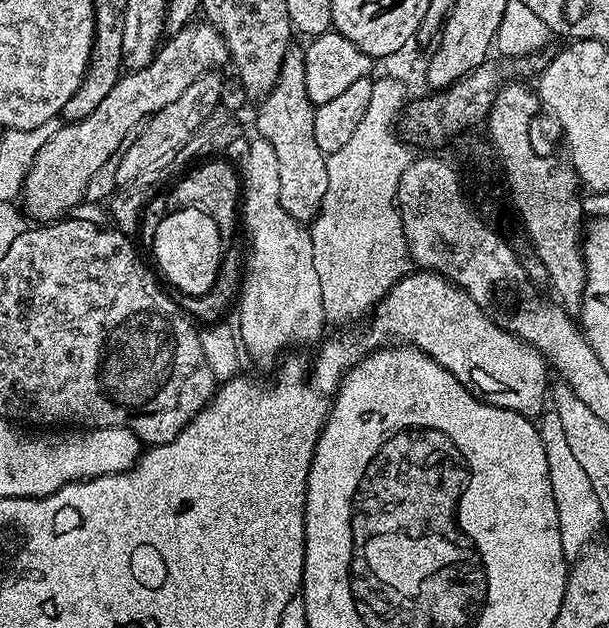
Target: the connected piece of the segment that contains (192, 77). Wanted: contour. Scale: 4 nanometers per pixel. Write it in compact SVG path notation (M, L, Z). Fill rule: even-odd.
M196 19L181 27L181 31L170 34L148 65L124 72L113 91L105 95L105 100L90 115L80 121L60 124L45 147L37 151L21 194L26 216L36 217L34 220L39 223L50 223L70 214L74 210L71 208L84 200L89 179L93 179L95 172L124 148L128 138L152 113L161 111L161 107L169 107L169 103L186 91L189 83L218 70L218 65L226 66L228 61L225 39L206 20Z

